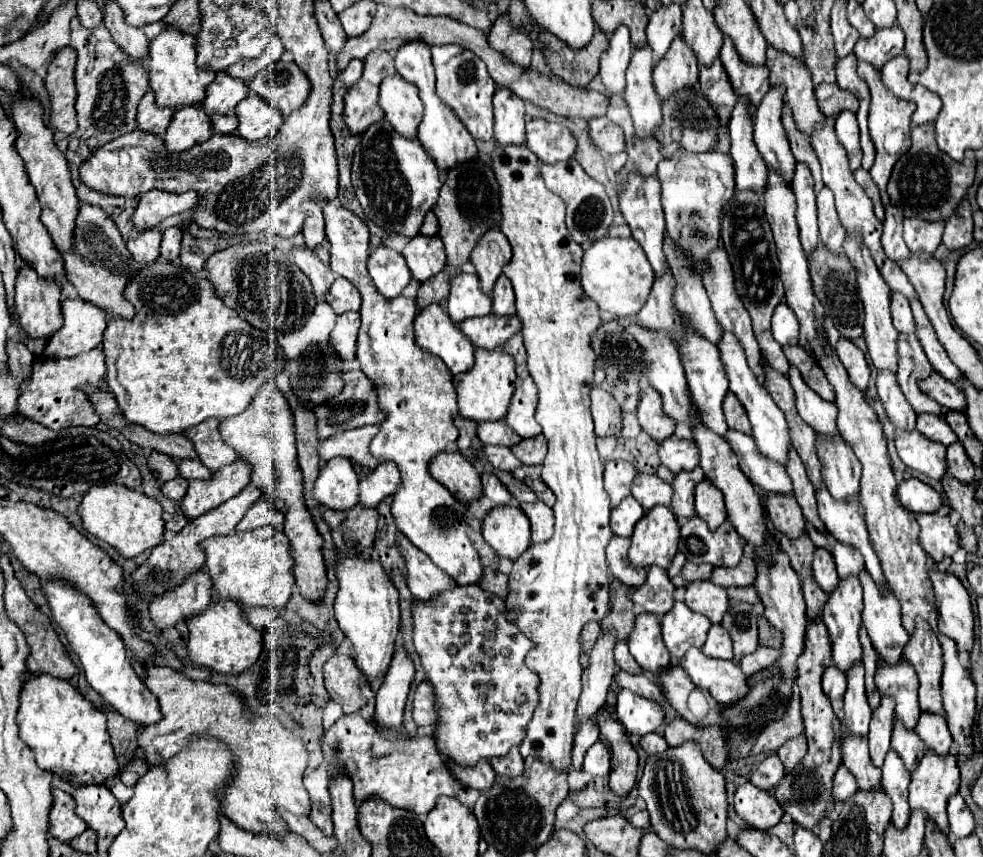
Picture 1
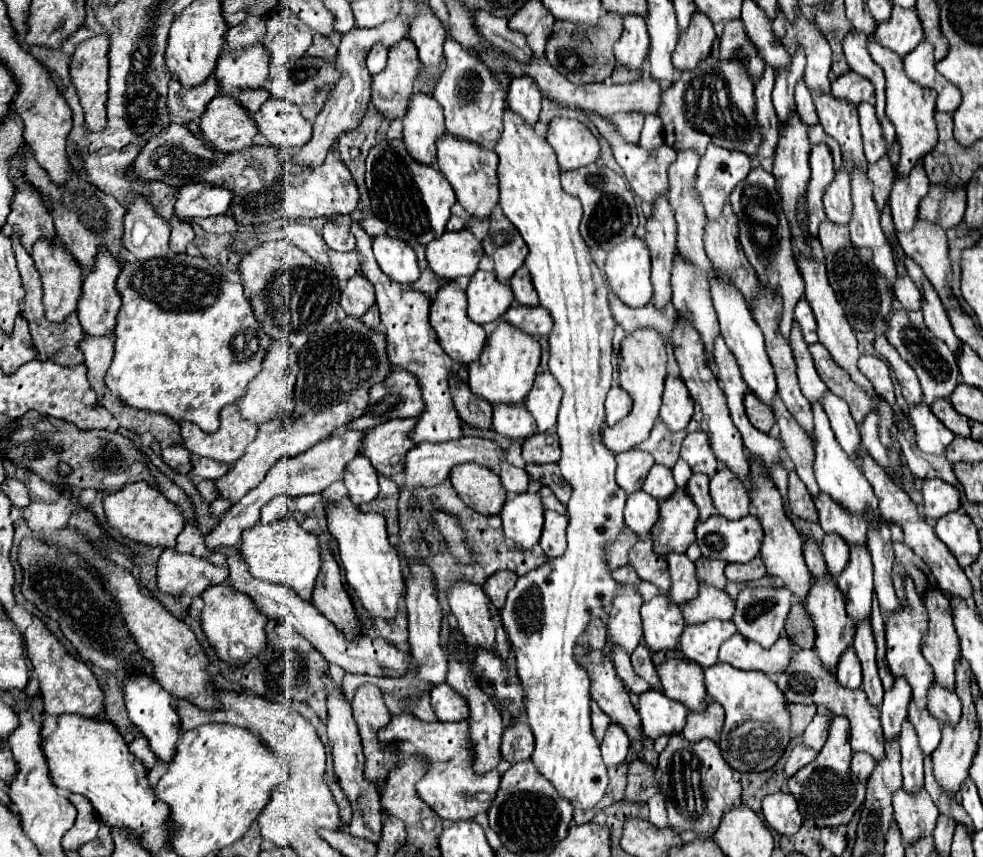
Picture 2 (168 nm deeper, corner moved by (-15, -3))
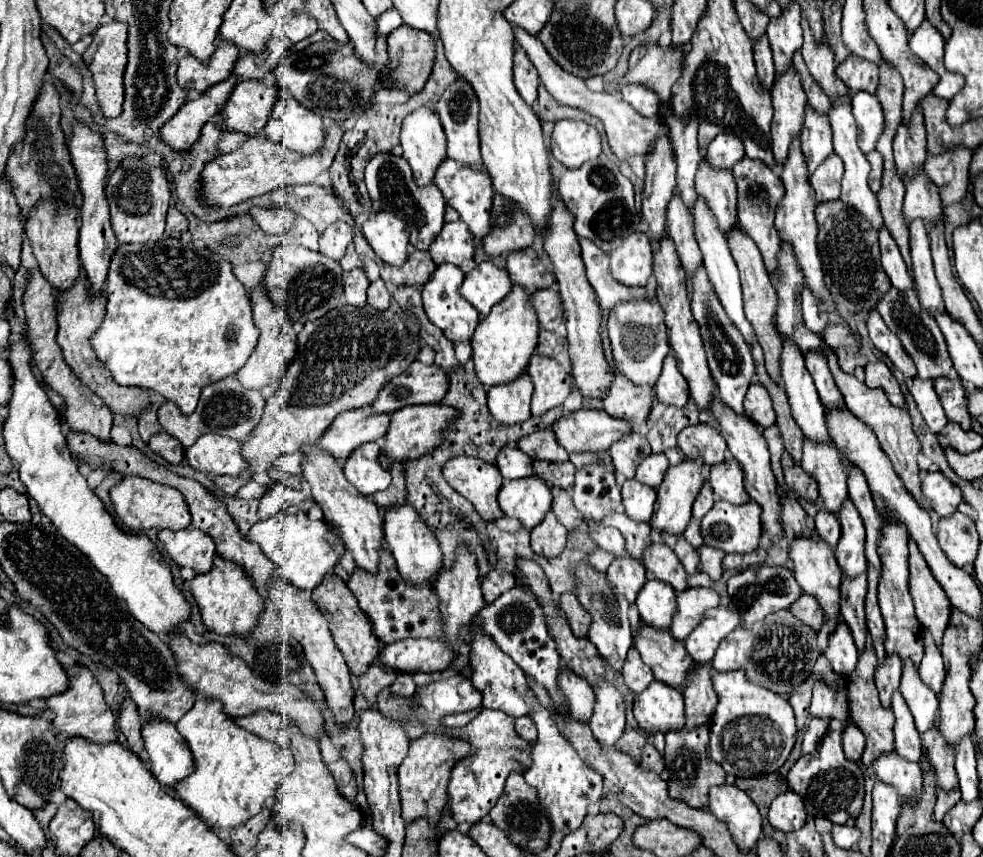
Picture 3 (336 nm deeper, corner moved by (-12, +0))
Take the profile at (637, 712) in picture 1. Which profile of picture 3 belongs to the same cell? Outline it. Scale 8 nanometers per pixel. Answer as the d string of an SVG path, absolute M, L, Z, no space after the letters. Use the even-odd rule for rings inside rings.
M653 680L645 692L635 696L633 714L649 734L681 730L685 726L683 696L677 688Z

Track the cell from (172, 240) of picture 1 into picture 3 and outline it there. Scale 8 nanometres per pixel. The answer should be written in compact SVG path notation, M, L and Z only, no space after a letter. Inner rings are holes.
M171 206L169 212L167 212L167 228L165 228L165 236L171 236L171 238L179 238L185 230L187 230L187 218L175 208Z

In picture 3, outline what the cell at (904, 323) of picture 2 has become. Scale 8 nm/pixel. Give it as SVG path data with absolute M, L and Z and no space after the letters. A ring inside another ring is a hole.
M889 288L889 292L879 300L877 304L879 314L883 316L885 324L889 326L891 332L897 334L897 338L903 342L903 348L907 350L907 354L913 358L915 366L917 366L917 374L921 378L931 378L935 380L937 376L949 376L953 362L949 358L947 352L947 344L943 338L943 332L939 330L935 318L925 312L917 300L915 290L897 290L897 288Z

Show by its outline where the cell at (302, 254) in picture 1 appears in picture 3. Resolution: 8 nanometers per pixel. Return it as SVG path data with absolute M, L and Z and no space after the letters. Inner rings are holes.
M253 206L247 212L255 224L269 234L281 234L281 230L287 230L293 226L293 212L289 208L263 208L263 206Z

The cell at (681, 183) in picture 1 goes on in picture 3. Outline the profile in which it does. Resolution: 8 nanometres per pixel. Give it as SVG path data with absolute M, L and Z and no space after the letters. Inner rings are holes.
M733 134L715 136L707 148L707 160L713 168L727 168L729 170L737 164L737 160L741 160L743 154L745 154L743 142L739 136L733 136Z

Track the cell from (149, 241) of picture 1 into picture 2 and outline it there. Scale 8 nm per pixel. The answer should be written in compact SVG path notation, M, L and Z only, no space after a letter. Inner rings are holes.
M136 199L124 217L124 247L134 253L138 261L170 257L170 227L148 203Z

